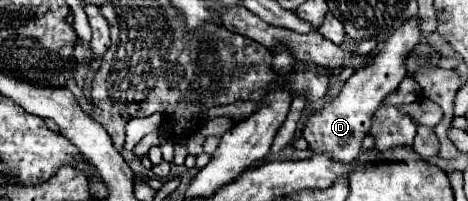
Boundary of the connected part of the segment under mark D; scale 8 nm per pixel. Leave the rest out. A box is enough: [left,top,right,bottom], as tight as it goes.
[303,17,421,163]

